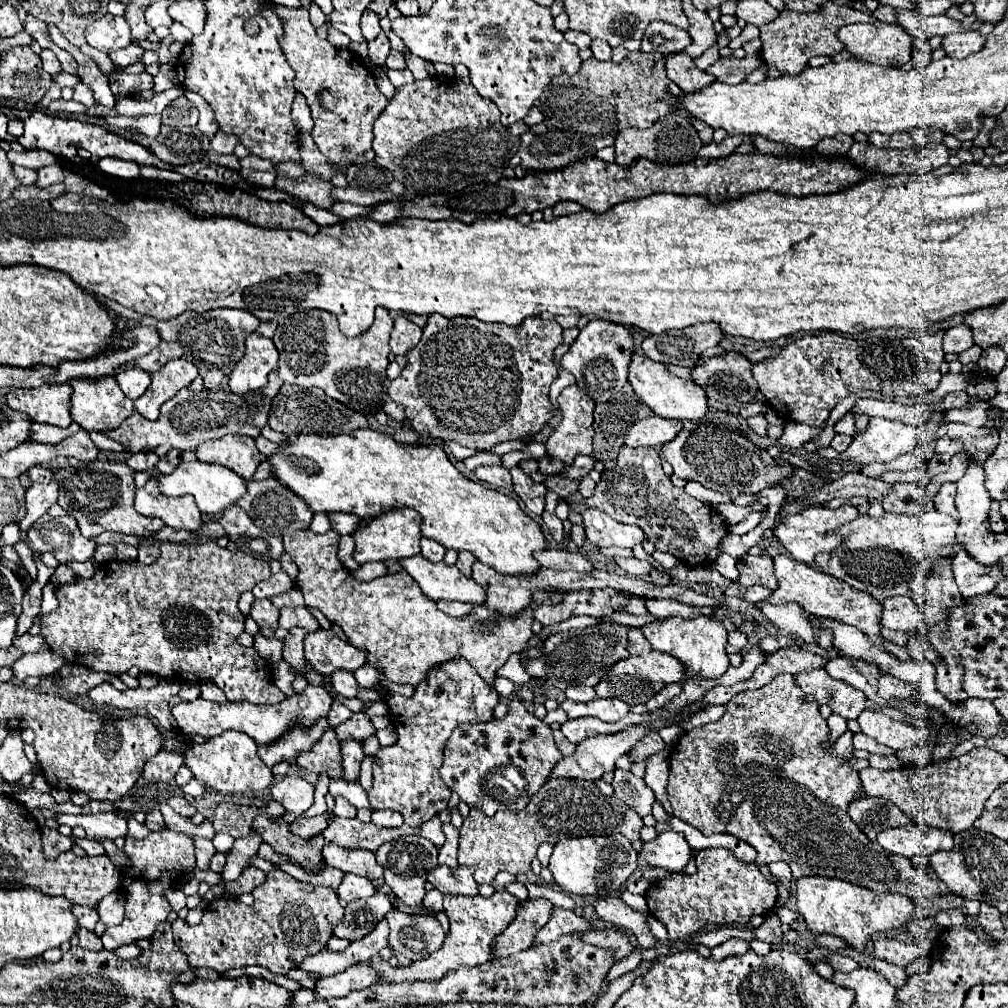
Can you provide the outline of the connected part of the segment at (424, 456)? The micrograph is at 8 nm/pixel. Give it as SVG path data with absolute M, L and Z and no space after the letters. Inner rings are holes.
M357 429L349 435L337 437L289 437L289 443L285 443L277 455L269 455L267 461L271 463L275 477L281 479L281 483L285 483L297 497L301 497L313 509L313 513L341 511L353 513L361 519L373 519L375 515L383 515L391 509L411 507L423 517L421 533L429 539L435 539L445 549L469 551L477 557L477 561L493 567L501 575L537 575L541 569L541 563L533 557L535 551L547 549L547 539L541 531L541 525L525 515L511 495L487 489L459 473L439 445L399 445L389 435L379 431Z

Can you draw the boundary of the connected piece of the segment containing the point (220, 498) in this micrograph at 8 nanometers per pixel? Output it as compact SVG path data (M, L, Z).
M181 461L177 465L177 471L173 471L171 475L161 475L157 471L153 471L153 473L151 471L137 471L137 473L133 473L133 477L135 477L137 487L143 487L151 477L157 477L159 489L165 495L171 495L171 497L181 497L187 493L193 495L199 511L207 513L207 515L219 515L221 511L225 511L227 507L237 503L237 499L241 499L241 495L245 495L245 491L247 491L247 481L243 481L235 471L229 471L229 467L209 465L203 461L191 461L191 463Z

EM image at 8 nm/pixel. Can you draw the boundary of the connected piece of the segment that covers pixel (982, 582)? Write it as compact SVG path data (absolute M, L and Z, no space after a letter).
M965 549L957 551L953 571L959 591L965 599L981 593L989 593L993 591L993 587L997 587L1001 579L1005 579L1005 571L1001 571L1001 563L993 563L993 565L975 563L975 559Z

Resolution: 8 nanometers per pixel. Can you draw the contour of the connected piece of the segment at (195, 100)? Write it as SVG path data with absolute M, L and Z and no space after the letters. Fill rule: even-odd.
M185 91L185 97L199 109L199 123L197 123L197 129L203 131L205 135L213 137L213 135L219 131L219 125L217 125L215 117L213 117L213 111L211 111L209 103L207 103L201 95L197 95L197 93L193 93L193 91Z

